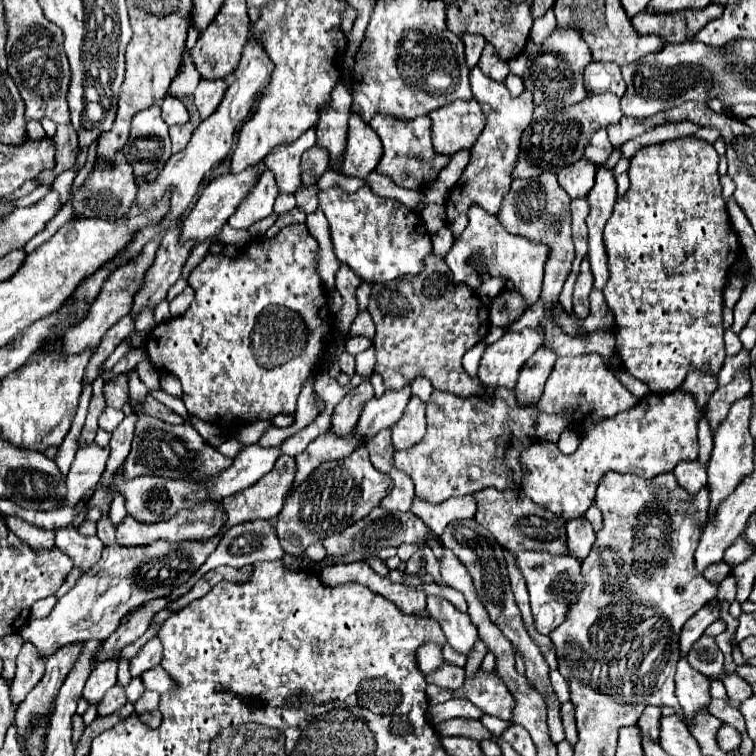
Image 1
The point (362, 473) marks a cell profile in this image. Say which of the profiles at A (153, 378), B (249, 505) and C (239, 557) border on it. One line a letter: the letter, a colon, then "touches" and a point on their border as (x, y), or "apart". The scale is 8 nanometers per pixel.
A: apart
B: touches (283, 504)
C: touches (278, 538)

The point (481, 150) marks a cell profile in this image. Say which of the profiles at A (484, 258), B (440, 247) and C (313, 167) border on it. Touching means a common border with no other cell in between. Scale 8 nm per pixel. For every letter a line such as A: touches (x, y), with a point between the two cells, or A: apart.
A: touches (468, 217)
B: touches (451, 230)
C: apart

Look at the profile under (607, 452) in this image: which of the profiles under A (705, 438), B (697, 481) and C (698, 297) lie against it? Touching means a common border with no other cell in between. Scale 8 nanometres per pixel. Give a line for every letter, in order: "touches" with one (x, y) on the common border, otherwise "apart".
A: touches (698, 438)
B: touches (683, 461)
C: touches (664, 391)

